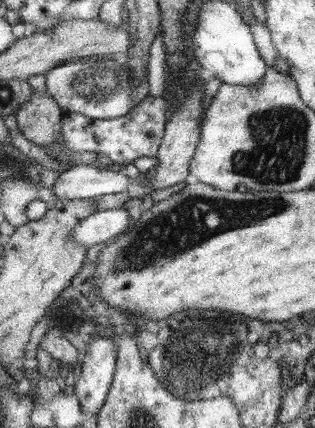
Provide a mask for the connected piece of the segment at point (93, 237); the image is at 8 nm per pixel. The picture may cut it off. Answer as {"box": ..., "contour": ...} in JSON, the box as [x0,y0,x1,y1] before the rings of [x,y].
{"box":[74,209,131,249],"contour":[[[125,209],[95,211],[75,228],[74,242],[87,246],[88,249],[97,248],[97,244],[106,244],[109,238],[113,240],[125,232],[125,228],[131,224],[130,219],[131,216]]]}

